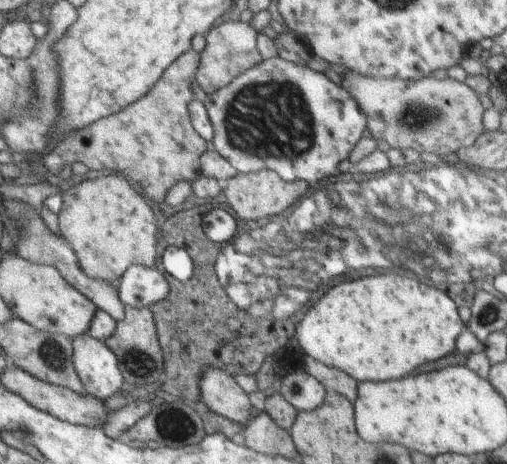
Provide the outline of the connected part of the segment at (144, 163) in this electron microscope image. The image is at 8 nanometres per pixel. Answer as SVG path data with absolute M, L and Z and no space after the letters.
M190 49L166 68L142 100L67 135L52 153L46 154L44 166L48 172L57 174L64 166L82 162L92 170L120 173L132 184L140 184L144 196L156 202L163 202L168 191L180 180L196 180L201 172L200 158L208 146L194 130L188 112L188 104L194 100L192 85L197 82L199 64L200 53Z

